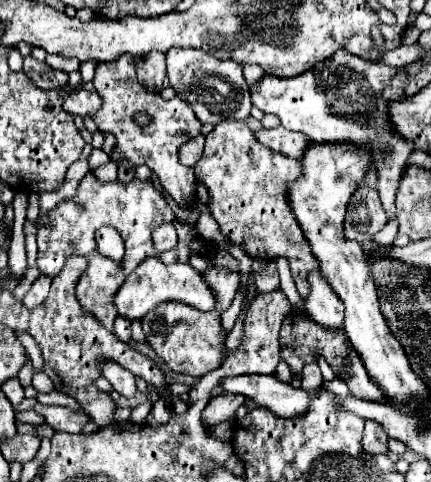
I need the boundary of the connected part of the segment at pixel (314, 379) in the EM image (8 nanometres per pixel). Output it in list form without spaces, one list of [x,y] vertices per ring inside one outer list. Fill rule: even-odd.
[[[316,362],[306,364],[302,368],[302,386],[306,390],[314,390],[316,386],[322,386],[322,372],[320,372],[320,368],[318,368]]]

